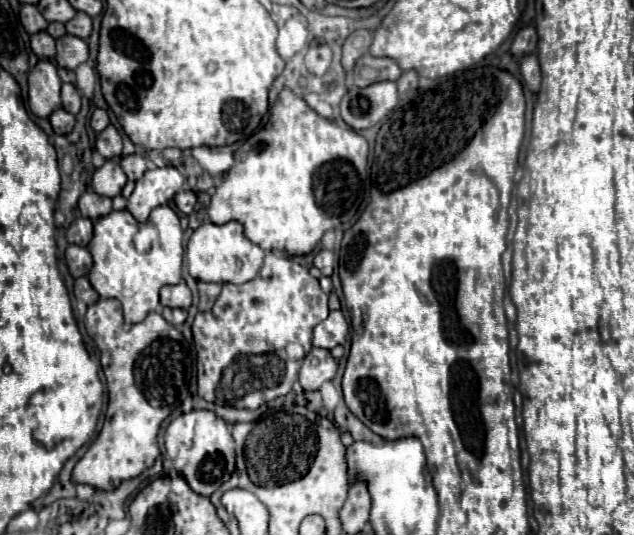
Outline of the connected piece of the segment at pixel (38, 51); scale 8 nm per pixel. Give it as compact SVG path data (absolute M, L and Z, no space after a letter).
M40 31L40 33L32 35L30 37L30 47L32 47L34 55L38 55L42 59L54 59L54 55L56 55L54 39L46 31Z

